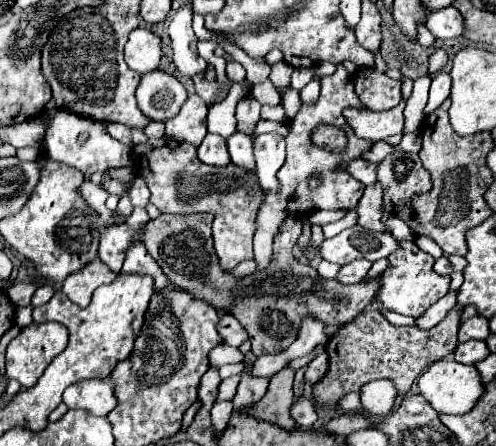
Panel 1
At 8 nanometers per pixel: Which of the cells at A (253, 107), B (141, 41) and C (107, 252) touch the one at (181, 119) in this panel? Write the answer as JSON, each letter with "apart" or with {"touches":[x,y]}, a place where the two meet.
{"A":"apart","B":"apart","C":"apart"}

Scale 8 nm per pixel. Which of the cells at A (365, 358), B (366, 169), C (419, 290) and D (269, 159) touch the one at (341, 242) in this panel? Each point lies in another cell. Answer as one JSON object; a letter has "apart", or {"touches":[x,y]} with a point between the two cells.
{"A":"apart","B":"apart","C":{"touches":[396,249]},"D":"apart"}

